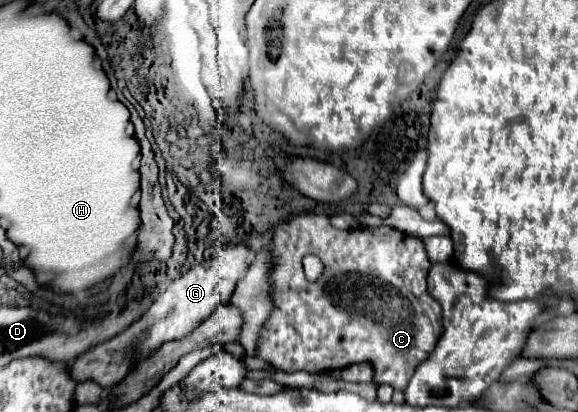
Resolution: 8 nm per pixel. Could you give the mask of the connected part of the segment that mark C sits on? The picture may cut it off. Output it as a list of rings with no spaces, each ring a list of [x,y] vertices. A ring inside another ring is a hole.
[[[302,213],[302,215],[296,215],[294,219],[290,221],[284,221],[284,223],[278,223],[276,225],[276,231],[274,231],[274,241],[272,241],[272,251],[274,251],[274,263],[276,267],[272,269],[272,297],[274,297],[274,313],[270,315],[270,319],[266,321],[264,329],[262,329],[262,339],[260,339],[260,345],[258,345],[258,355],[266,361],[270,361],[272,365],[276,365],[280,371],[308,371],[308,373],[316,373],[316,371],[326,371],[326,369],[344,369],[352,363],[372,363],[374,369],[376,369],[376,375],[374,375],[374,381],[378,385],[382,383],[390,383],[396,391],[404,391],[410,377],[414,375],[414,369],[434,351],[436,347],[436,341],[440,339],[442,335],[442,311],[440,311],[440,303],[436,299],[432,299],[428,295],[428,289],[426,289],[426,275],[428,275],[428,269],[430,269],[430,259],[426,255],[426,249],[424,249],[424,241],[420,237],[412,237],[412,235],[406,235],[394,227],[356,227],[356,229],[350,229],[350,231],[342,231],[342,229],[334,229],[328,221],[326,215],[316,215],[316,213]],[[304,255],[320,255],[320,261],[324,263],[324,273],[318,281],[314,283],[328,283],[328,291],[324,291],[324,297],[322,297],[322,315],[310,315],[308,309],[304,307],[306,305],[306,297],[298,295],[296,289],[304,287],[306,283],[310,283],[306,277],[304,277],[304,271],[302,271],[302,257]],[[414,285],[420,285],[420,289],[416,291]]]

